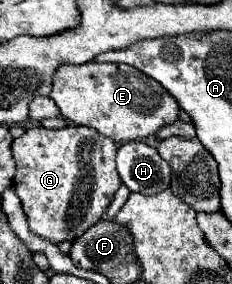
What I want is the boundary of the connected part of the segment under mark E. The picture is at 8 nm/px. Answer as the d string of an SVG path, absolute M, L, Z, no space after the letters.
M63 64L55 72L49 96L59 106L63 118L79 126L95 128L99 134L115 138L117 142L131 142L155 136L155 130L159 126L175 122L179 114L177 102L159 82L147 78L143 72L127 64Z

